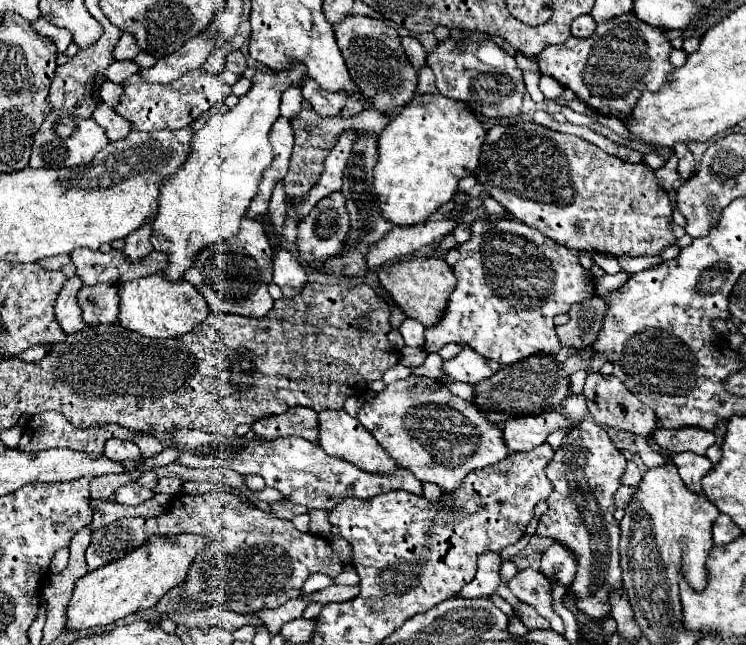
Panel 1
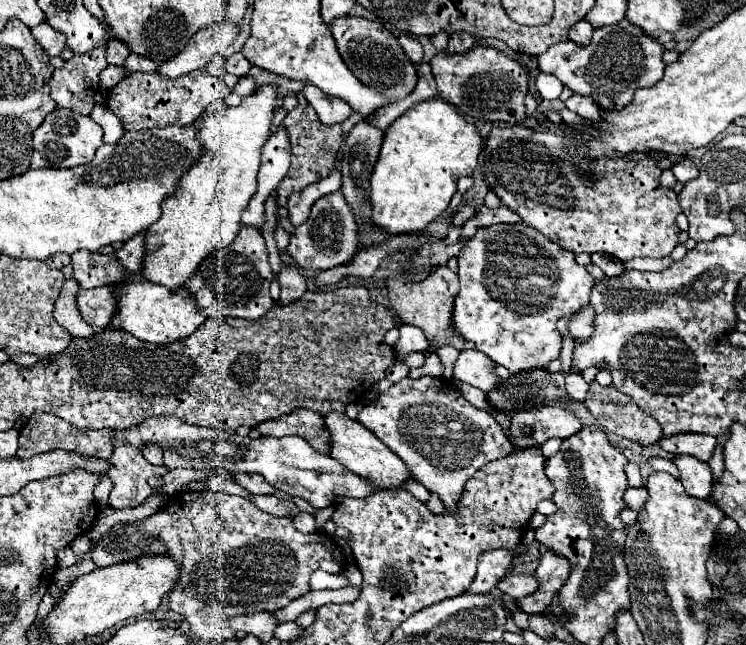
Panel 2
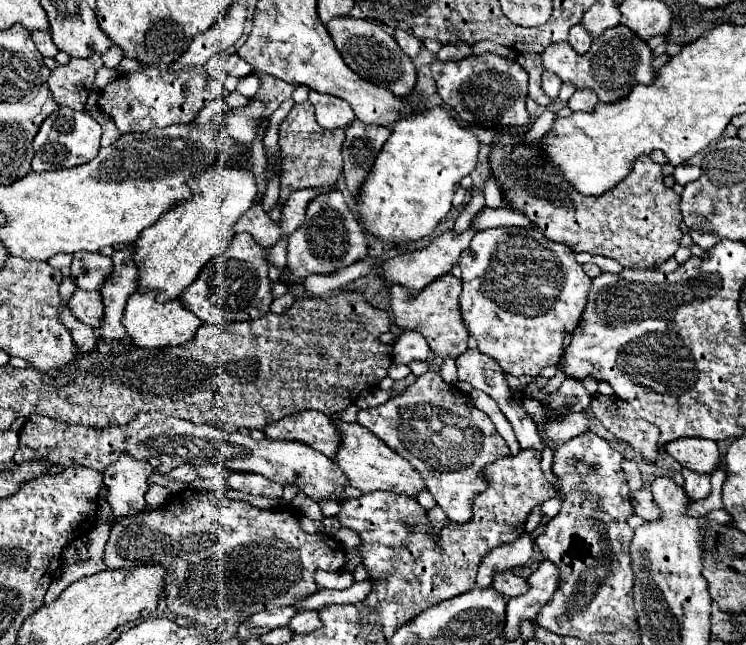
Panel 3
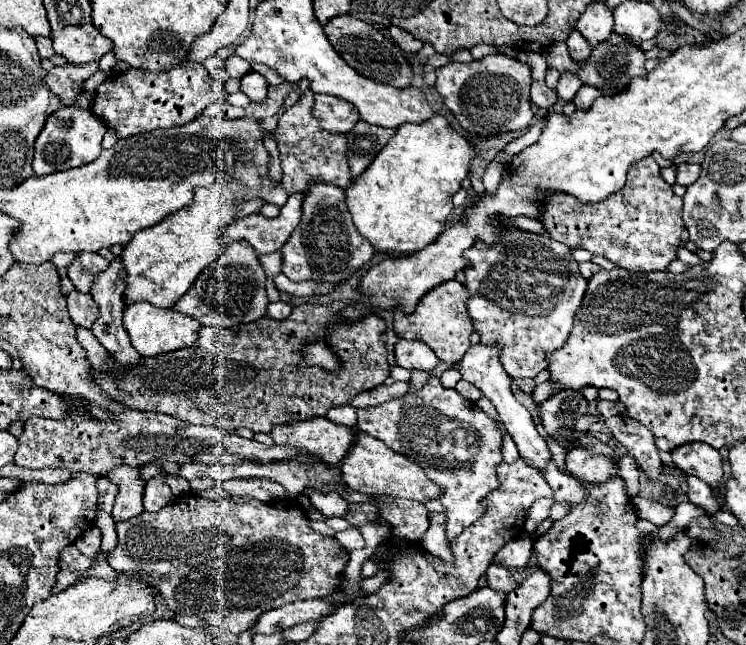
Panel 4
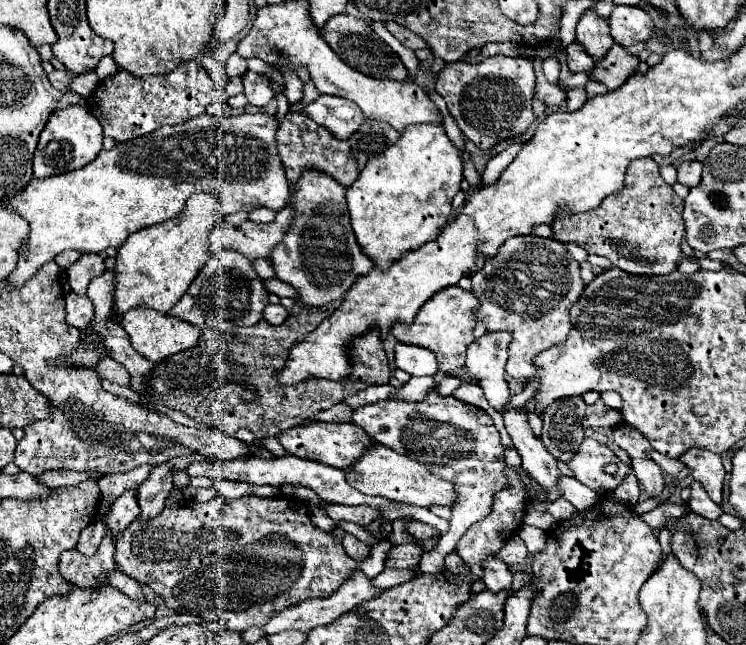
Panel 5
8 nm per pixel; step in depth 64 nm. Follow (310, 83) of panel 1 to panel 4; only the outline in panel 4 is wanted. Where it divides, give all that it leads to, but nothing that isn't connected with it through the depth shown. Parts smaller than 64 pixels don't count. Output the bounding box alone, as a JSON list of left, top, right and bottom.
[312,94,360,134]

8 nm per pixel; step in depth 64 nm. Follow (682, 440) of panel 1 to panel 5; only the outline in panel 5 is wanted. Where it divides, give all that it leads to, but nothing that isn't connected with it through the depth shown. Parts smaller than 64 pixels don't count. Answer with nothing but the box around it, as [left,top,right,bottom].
[682,448,724,506]

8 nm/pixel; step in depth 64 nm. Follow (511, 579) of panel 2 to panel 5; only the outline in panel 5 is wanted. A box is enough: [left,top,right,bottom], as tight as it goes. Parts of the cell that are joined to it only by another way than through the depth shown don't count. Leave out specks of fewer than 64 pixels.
[480,556,512,592]

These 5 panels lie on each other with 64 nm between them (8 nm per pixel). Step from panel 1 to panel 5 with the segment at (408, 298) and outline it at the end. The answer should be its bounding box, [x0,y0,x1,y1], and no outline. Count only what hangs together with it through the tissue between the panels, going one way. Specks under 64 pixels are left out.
[392,286,480,376]

